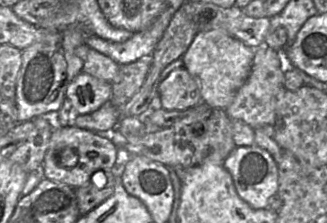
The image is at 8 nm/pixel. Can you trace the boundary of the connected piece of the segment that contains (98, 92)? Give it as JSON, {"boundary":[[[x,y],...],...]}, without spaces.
{"boundary":[[[81,71],[66,90],[66,98],[70,100],[74,115],[95,112],[110,100],[112,84]]]}

